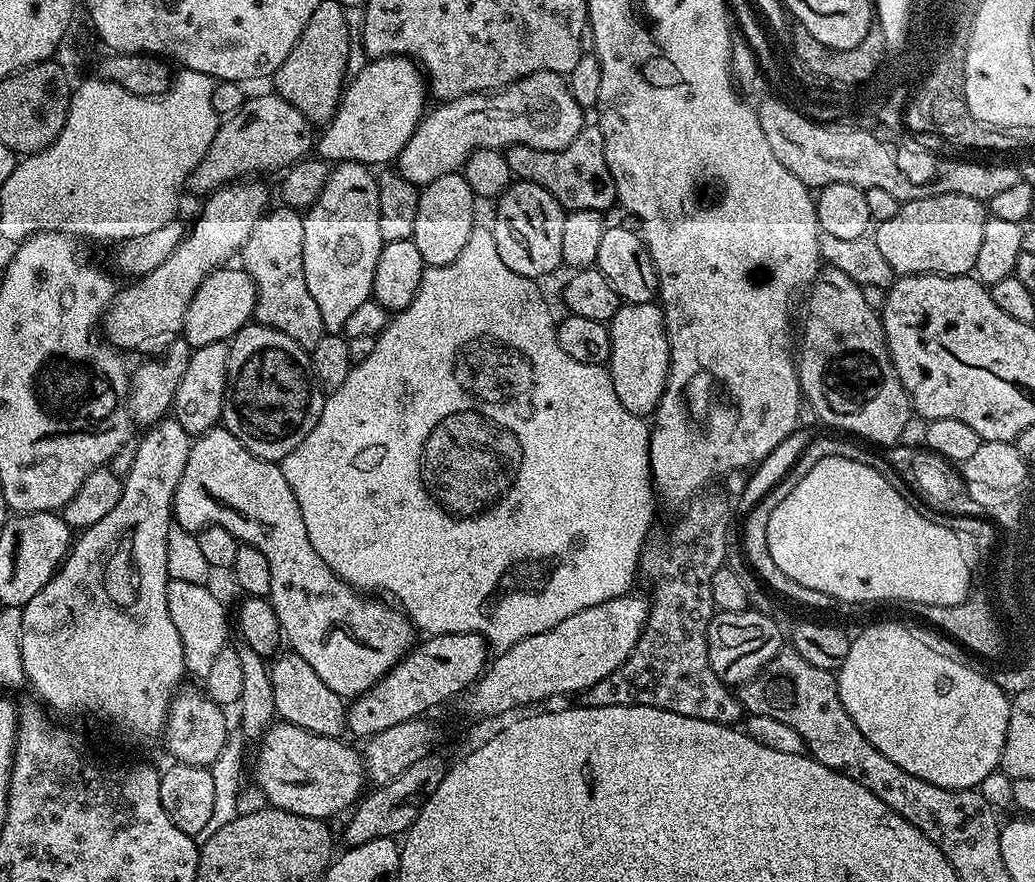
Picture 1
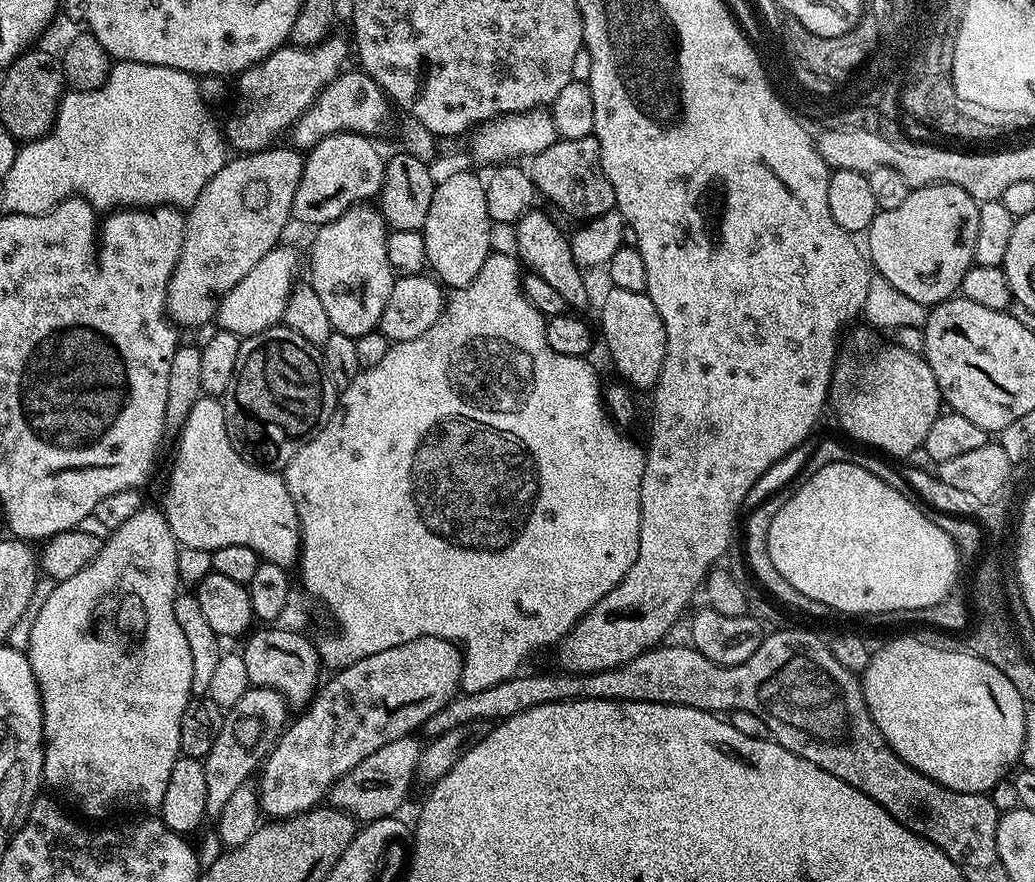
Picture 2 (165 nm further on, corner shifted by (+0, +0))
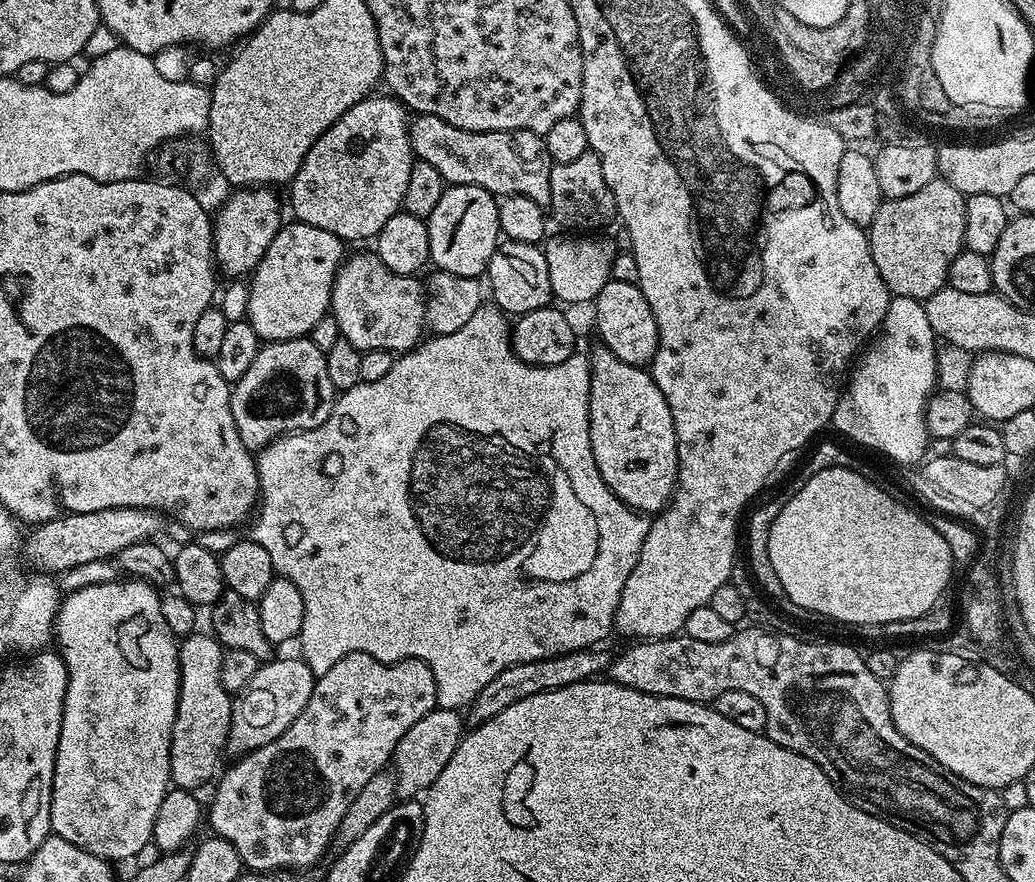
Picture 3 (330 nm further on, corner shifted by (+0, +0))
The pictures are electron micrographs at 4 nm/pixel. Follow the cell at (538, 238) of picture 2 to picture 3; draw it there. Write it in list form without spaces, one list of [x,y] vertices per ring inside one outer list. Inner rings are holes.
[[[596,346],[590,357],[590,402],[588,403],[588,425],[590,426],[590,450],[602,482],[626,506],[635,512],[659,514],[668,507],[676,491],[678,474],[678,454],[676,453],[676,435],[674,418],[670,418],[670,406],[662,398],[662,390],[654,382],[651,371],[638,364],[627,364],[618,358],[609,348]]]

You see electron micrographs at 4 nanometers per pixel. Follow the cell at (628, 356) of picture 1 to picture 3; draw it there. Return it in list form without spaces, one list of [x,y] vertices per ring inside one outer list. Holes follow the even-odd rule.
[[[609,280],[597,294],[594,301],[596,308],[596,328],[600,331],[599,343],[609,348],[622,362],[651,365],[658,347],[658,326],[654,318],[654,310],[650,310],[650,302],[646,302],[646,294],[642,294],[639,283],[618,282]]]

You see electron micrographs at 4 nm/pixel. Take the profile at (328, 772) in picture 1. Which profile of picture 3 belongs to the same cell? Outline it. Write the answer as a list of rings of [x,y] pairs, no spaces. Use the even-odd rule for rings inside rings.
[[[437,706],[430,714],[414,722],[414,726],[410,726],[406,734],[402,734],[394,753],[397,793],[404,798],[416,798],[427,792],[434,778],[442,774],[446,762],[450,762],[450,758],[455,756],[456,747],[460,745],[465,732],[466,724],[461,713],[451,708]]]

